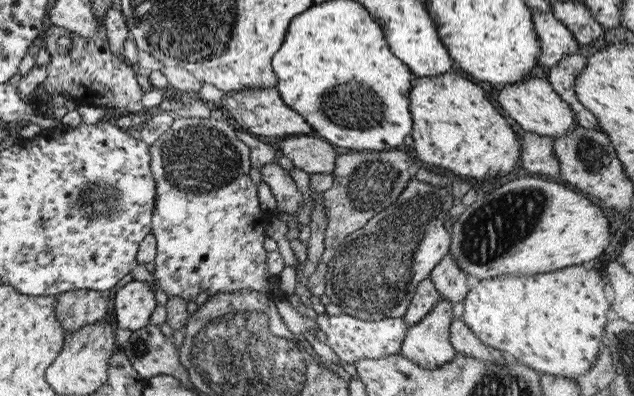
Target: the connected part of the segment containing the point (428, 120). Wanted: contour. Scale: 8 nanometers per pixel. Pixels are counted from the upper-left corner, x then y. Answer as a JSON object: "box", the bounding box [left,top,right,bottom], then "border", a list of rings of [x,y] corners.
{"box":[409,71,521,181],"border":[[[454,71],[433,75],[433,77],[412,77],[409,93],[409,113],[413,117],[413,151],[415,155],[429,165],[437,165],[453,173],[453,177],[466,178],[467,180],[485,179],[493,181],[509,173],[519,165],[521,143],[513,133],[507,121],[497,113],[495,107],[489,103],[483,89],[475,81],[468,81]]]}

